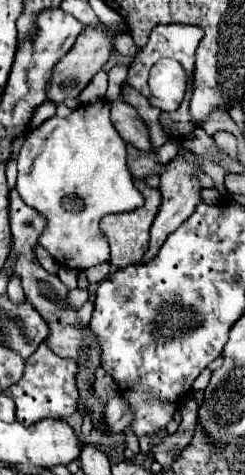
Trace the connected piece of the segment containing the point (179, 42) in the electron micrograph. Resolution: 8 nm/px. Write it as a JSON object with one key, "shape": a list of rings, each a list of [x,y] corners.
{"shape":[[[167,24],[157,26],[149,42],[137,52],[133,64],[129,66],[127,84],[135,90],[147,90],[147,72],[151,66],[167,56],[177,58],[181,66],[193,66],[195,64],[195,48],[199,40],[203,38],[203,30],[197,26],[181,26],[181,24]]]}

